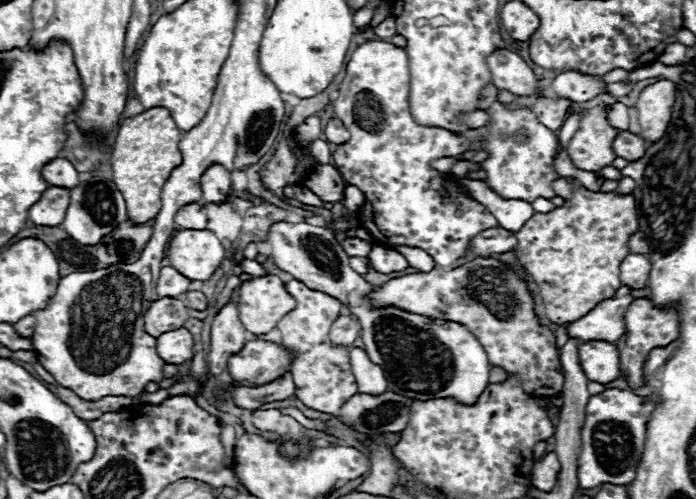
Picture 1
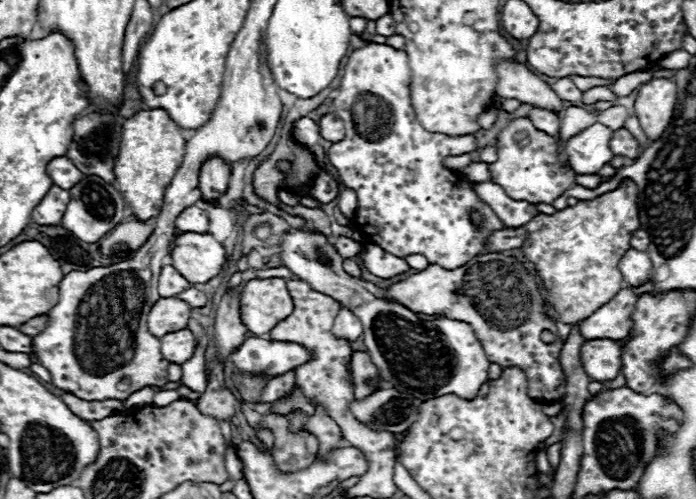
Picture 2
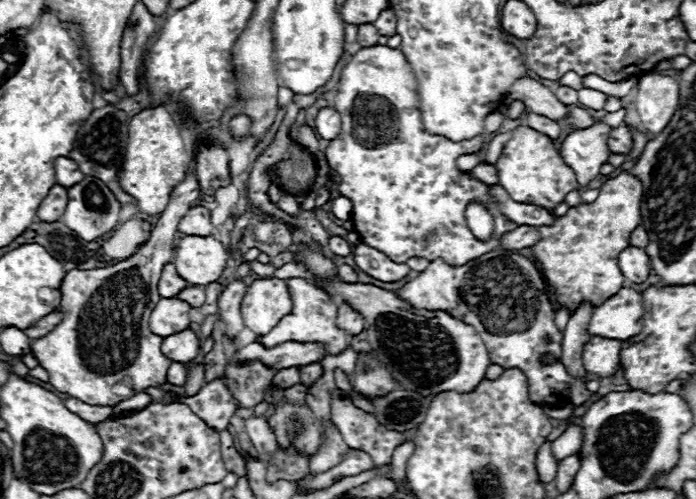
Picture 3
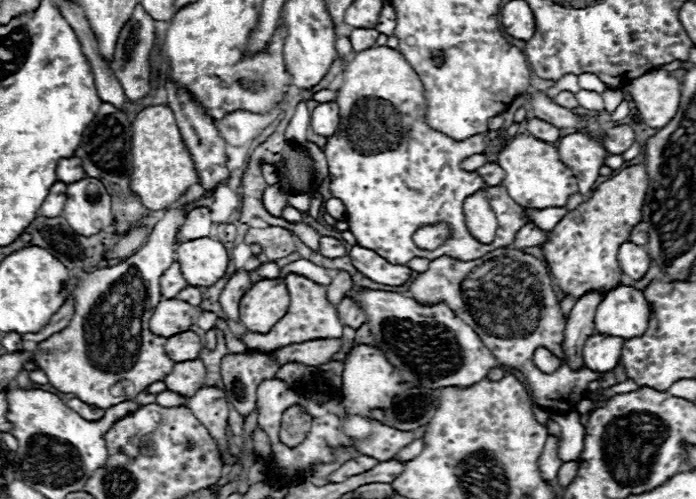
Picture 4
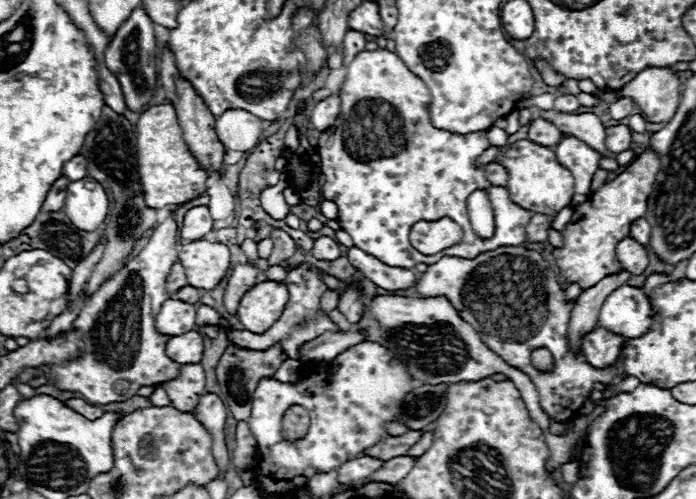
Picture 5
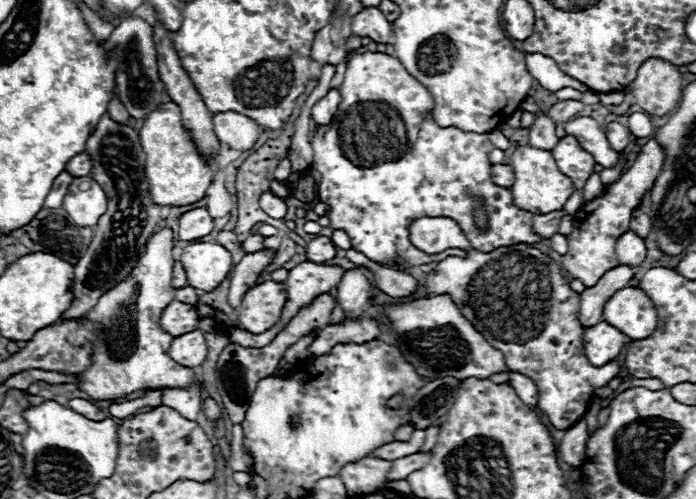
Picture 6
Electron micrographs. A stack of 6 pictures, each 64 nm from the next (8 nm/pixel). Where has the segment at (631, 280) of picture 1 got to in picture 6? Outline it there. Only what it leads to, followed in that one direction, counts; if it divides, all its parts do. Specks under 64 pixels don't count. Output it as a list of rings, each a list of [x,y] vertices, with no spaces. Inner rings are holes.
[[[624,232],[616,240],[616,256],[620,264],[642,264],[646,258],[646,244],[634,232]]]

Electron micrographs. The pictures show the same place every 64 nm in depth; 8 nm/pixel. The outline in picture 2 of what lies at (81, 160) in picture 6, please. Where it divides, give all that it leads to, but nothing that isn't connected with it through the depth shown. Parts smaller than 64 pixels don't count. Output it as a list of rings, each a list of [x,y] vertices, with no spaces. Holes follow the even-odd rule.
[[[60,156],[60,160],[52,160],[52,164],[48,164],[48,174],[52,176],[52,182],[64,190],[70,190],[84,178],[84,174],[66,156]]]

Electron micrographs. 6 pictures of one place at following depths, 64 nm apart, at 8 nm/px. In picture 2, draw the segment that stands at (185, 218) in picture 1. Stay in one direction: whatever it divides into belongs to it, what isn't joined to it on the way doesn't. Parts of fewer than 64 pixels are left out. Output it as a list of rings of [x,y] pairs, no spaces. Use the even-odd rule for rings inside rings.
[[[190,206],[186,208],[178,218],[176,218],[176,228],[178,232],[198,232],[198,234],[206,234],[210,226],[208,220],[208,212],[198,208],[198,206]]]

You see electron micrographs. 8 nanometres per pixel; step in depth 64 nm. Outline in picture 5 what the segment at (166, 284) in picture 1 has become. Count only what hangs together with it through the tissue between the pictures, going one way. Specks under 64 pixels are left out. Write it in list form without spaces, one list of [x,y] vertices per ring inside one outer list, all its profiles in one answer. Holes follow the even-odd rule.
[[[176,262],[172,266],[172,272],[168,276],[168,294],[176,294],[180,288],[186,286],[186,274],[184,274],[184,268],[180,262]]]

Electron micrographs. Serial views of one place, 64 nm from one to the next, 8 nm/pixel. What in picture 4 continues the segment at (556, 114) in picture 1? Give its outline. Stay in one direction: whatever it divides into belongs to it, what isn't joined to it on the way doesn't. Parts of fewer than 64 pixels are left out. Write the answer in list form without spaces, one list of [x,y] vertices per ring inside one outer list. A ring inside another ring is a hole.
[[[530,118],[528,120],[528,132],[534,138],[538,138],[542,142],[548,142],[548,144],[554,144],[554,142],[560,140],[560,130],[556,126],[540,120],[540,118]]]

